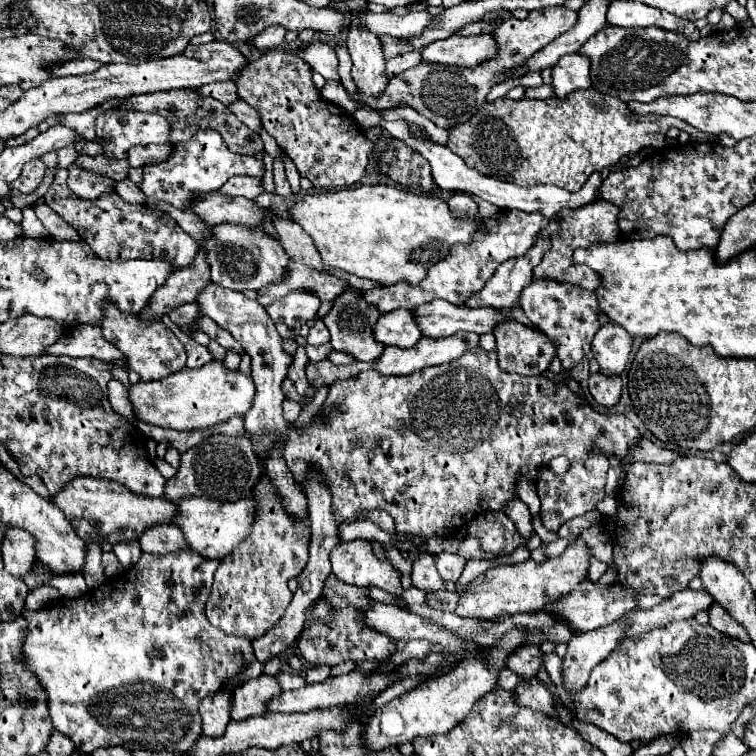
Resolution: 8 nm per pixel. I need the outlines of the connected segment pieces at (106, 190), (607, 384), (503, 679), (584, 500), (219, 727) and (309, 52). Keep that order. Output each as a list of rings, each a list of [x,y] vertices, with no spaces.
[[[78,164],[68,166],[68,188],[84,200],[96,200],[102,194],[114,194],[114,180],[110,180],[104,174],[90,172],[80,168]]]
[[[596,372],[588,378],[588,390],[592,398],[602,406],[614,406],[620,400],[620,388],[620,376],[606,376]]]
[[[504,670],[500,674],[500,688],[512,692],[516,688],[516,682],[520,682],[520,676],[518,674],[512,674],[512,670]]]
[[[588,458],[588,462],[572,462],[568,472],[562,476],[552,474],[544,466],[544,474],[540,474],[540,482],[536,482],[536,492],[542,502],[542,524],[546,526],[546,530],[558,532],[564,522],[582,516],[590,510],[596,510],[596,504],[604,498],[608,468],[610,468],[608,458]]]
[[[218,690],[208,694],[200,702],[200,716],[202,716],[202,734],[206,736],[220,736],[230,722],[230,708],[234,702],[234,694],[230,690]]]
[[[312,42],[312,44],[304,46],[302,50],[296,50],[296,56],[302,58],[314,72],[322,74],[326,80],[340,82],[336,52],[328,44],[324,44],[324,42]]]

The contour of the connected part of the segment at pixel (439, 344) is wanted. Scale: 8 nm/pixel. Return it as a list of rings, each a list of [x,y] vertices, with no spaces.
[[[458,332],[446,338],[424,336],[414,348],[402,350],[386,346],[384,354],[376,360],[376,368],[384,376],[406,376],[426,366],[436,366],[460,358],[466,350],[476,348],[480,336],[474,332]]]

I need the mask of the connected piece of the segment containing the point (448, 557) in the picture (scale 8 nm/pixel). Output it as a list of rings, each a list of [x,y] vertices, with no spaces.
[[[440,552],[434,556],[436,560],[436,568],[440,572],[440,576],[444,580],[450,580],[450,582],[456,582],[464,570],[464,560],[450,554],[450,552]]]

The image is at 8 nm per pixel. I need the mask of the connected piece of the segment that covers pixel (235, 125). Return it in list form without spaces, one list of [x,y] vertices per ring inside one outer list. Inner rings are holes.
[[[168,90],[168,92],[156,92],[156,94],[140,94],[140,96],[132,96],[126,98],[120,108],[132,108],[132,110],[142,110],[142,112],[158,112],[164,118],[168,118],[170,126],[172,126],[172,142],[182,142],[192,138],[192,134],[198,128],[212,128],[216,132],[222,134],[222,138],[226,140],[228,148],[232,152],[238,154],[250,154],[254,156],[256,152],[262,150],[262,142],[256,134],[252,134],[252,130],[248,130],[248,126],[244,126],[230,110],[220,101],[198,94],[196,90]]]

